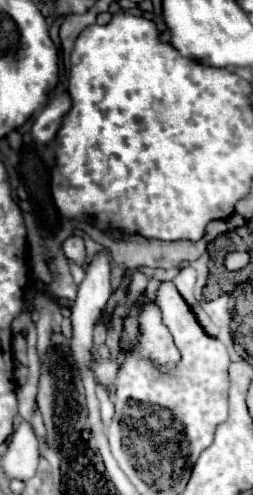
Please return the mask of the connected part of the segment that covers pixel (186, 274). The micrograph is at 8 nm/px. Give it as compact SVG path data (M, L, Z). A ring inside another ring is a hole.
M188 266L182 268L173 281L179 293L182 295L189 306L196 304L194 295L190 293L190 288L193 286L193 283L195 283L196 276L196 270Z

